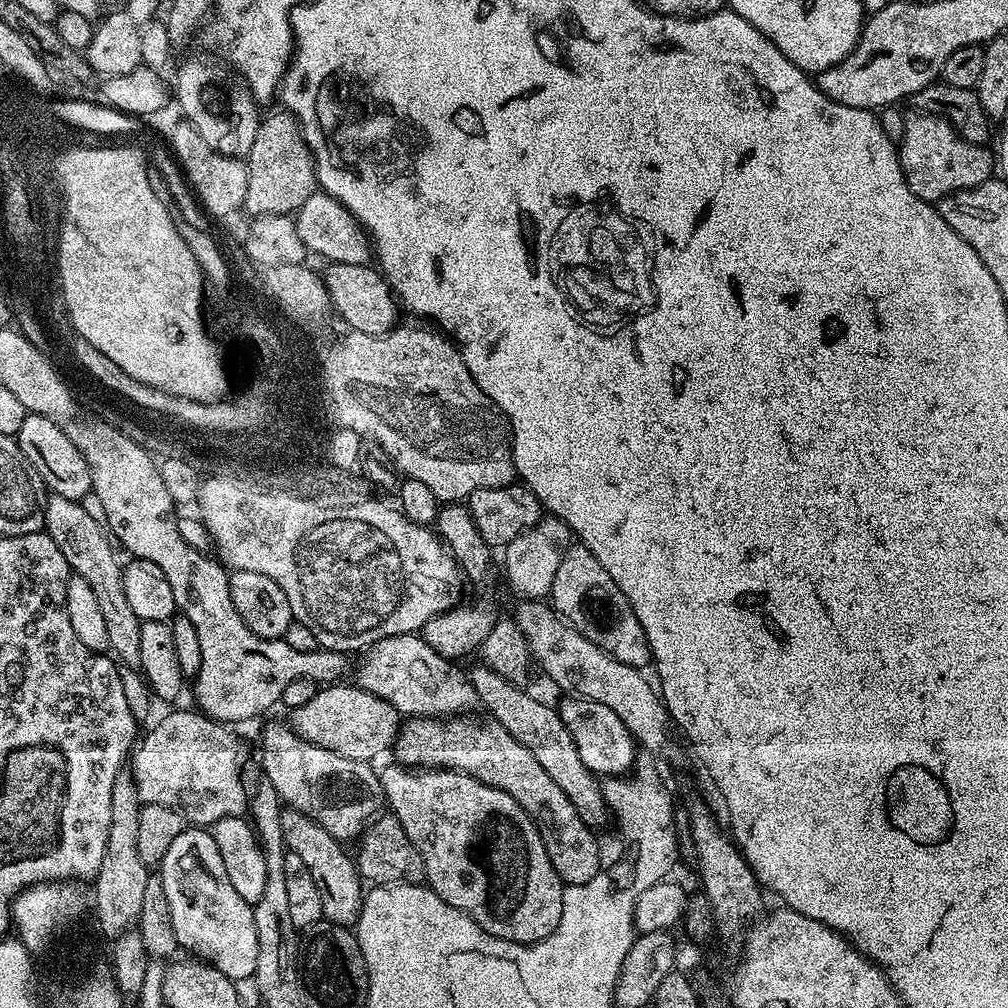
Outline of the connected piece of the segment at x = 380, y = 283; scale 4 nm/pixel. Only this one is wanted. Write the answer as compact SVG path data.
M329 263L326 268L322 272L323 291L330 298L335 315L340 315L351 331L381 336L397 327L398 301L392 295L392 287L375 267Z

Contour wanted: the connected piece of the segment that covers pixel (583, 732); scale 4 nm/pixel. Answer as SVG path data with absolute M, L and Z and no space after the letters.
M568 696L558 704L558 711L588 769L601 778L631 773L638 759L638 744L633 740L626 722L622 722L622 718L618 718L618 714L610 710L610 706L602 706L602 702L594 702L590 698Z

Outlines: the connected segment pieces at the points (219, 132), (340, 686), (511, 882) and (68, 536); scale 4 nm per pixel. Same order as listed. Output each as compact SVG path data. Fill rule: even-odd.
M192 56L184 60L176 68L176 86L174 82L174 104L180 107L180 112L187 123L198 130L198 134L206 146L210 146L220 156L234 156L237 158L247 157L250 146L254 146L254 138L258 134L258 126L262 119L259 112L258 102L245 86L243 80L219 59L207 60L204 56Z
M333 682L321 687L310 702L291 709L290 727L306 742L322 746L322 750L334 750L334 754L342 754L342 758L375 761L375 756L393 747L402 717L382 698L344 683Z
M403 766L380 768L380 790L383 799L390 807L391 815L402 822L402 830L424 859L424 879L427 887L450 902L458 910L465 912L482 930L519 944L533 944L550 938L558 930L562 918L565 883L554 870L546 854L536 824L522 810L510 794L494 786L486 786L473 776L456 772L453 768L430 768L413 770Z
M49 495L44 501L43 531L54 538L54 546L62 550L69 569L94 590L94 595L106 622L110 638L108 652L123 667L139 669L141 659L141 620L134 610L130 610L126 589L122 586L122 560L116 557L117 549L101 521L90 518L83 509L81 501ZM109 540L109 541L108 541ZM113 548L113 549L112 549Z

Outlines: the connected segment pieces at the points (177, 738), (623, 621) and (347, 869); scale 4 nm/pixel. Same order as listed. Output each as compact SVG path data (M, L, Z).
M191 711L166 713L135 745L130 771L141 801L175 808L192 826L213 826L227 816L243 817L248 807L242 772L240 776L244 748L229 725Z
M576 542L564 551L562 562L558 562L558 574L554 574L550 603L572 627L618 662L626 662L626 666L641 670L649 667L652 651L642 630L642 622L638 622L626 594L618 590L606 566L602 566L602 562L590 554L585 544Z
M285 807L280 817L285 849L298 854L306 870L310 870L310 878L314 878L314 886L318 886L318 894L322 897L324 920L329 924L336 924L339 928L352 928L362 910L366 891L362 877L356 871L355 859L344 849L347 847L341 841L326 834L326 830L322 830L322 826L318 826L318 822L314 822L306 814Z

